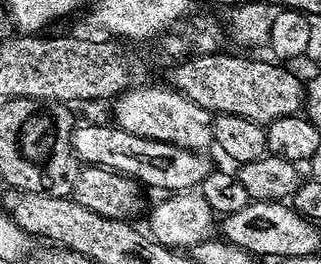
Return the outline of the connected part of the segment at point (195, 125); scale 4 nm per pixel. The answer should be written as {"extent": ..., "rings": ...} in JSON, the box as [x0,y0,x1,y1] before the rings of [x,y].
{"extent":[112,87,213,151],"rings":[[[172,87],[149,88],[126,89],[112,102],[112,120],[116,125],[123,131],[131,131],[131,135],[163,143],[175,143],[184,149],[205,151],[213,145],[213,117],[207,110],[199,107],[199,103],[191,103],[191,99],[187,99],[183,93]]]}

